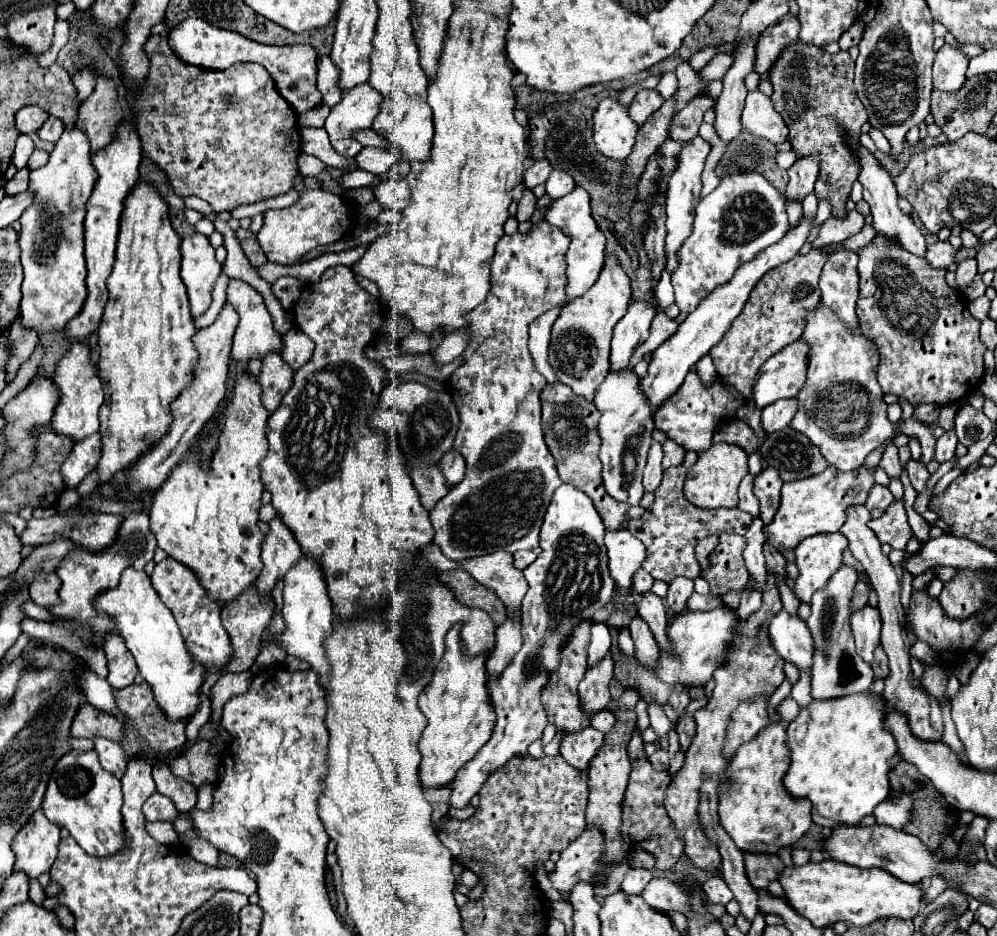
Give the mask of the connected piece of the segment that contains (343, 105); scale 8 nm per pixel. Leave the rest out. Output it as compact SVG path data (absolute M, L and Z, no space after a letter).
M364 83L356 89L348 89L348 93L342 95L342 101L336 107L332 107L332 113L326 119L324 127L330 135L332 147L338 153L344 153L346 147L350 147L350 157L356 157L362 145L354 141L350 133L356 129L368 129L372 125L380 101L380 93L376 93L372 85Z

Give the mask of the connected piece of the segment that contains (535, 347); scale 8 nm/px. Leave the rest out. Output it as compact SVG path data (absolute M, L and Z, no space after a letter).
M560 305L560 307L552 307L548 313L542 313L542 317L538 317L532 325L530 325L530 353L532 353L532 359L534 359L534 365L536 365L536 369L546 377L546 381L548 383L552 383L552 381L556 381L556 375L552 373L552 367L548 365L548 345L550 345L550 331L552 331L552 325L554 325L554 321L556 321L556 317L560 315L560 309L562 309L564 305Z

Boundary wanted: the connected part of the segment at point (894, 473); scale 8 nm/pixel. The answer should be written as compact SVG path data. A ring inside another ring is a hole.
M892 443L886 447L884 455L882 455L882 461L880 461L880 467L890 475L890 477L900 477L902 473L902 467L900 467L900 461L898 461L898 447Z

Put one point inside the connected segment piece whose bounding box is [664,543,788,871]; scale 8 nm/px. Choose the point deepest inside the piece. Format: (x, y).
(753, 669)

